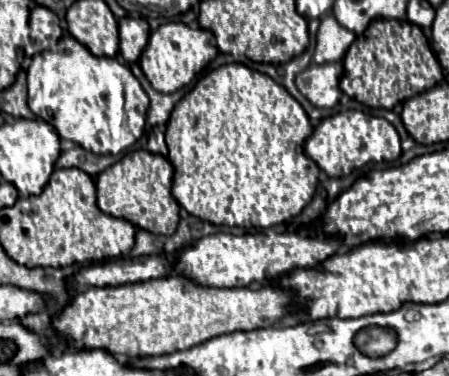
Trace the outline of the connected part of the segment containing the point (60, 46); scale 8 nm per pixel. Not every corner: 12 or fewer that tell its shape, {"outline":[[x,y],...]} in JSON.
{"outline":[[72,36],[32,58],[28,106],[60,138],[116,156],[148,96]]}

